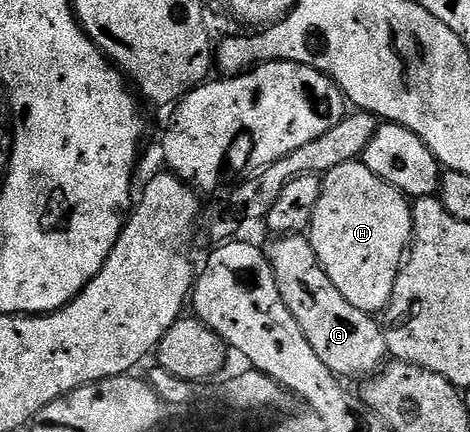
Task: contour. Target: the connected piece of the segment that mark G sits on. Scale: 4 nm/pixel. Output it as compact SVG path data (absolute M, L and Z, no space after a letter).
M279 235L274 240L275 242L271 246L266 246L266 258L271 263L281 299L284 300L289 315L293 315L293 319L301 327L305 339L309 341L309 347L313 347L313 355L317 355L317 359L321 359L321 363L325 363L325 367L330 373L340 379L348 379L347 377L366 379L372 376L389 357L380 322L374 316L362 313L357 307L353 307L345 299L345 295L341 295L333 287L333 283L325 275L325 271L319 266L311 242L306 236Z

